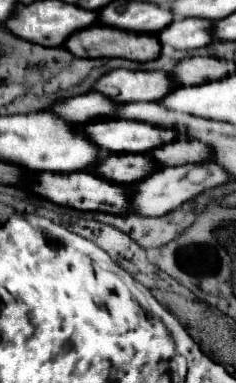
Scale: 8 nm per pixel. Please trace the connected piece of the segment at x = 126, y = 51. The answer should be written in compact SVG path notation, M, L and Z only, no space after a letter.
M99 25L71 33L61 47L65 47L75 57L123 57L131 61L151 61L161 51L155 35L129 37L129 33L115 33L115 29L99 29Z

